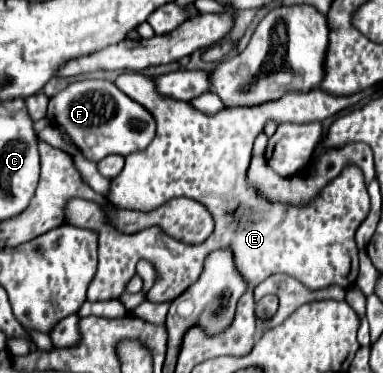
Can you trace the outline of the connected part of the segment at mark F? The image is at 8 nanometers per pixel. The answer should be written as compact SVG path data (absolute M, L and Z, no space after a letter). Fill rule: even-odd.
M84 79L70 83L64 91L54 95L48 105L48 119L58 125L70 141L90 161L100 161L106 155L130 155L144 149L154 137L154 119L142 105L122 95L120 89L104 79Z

